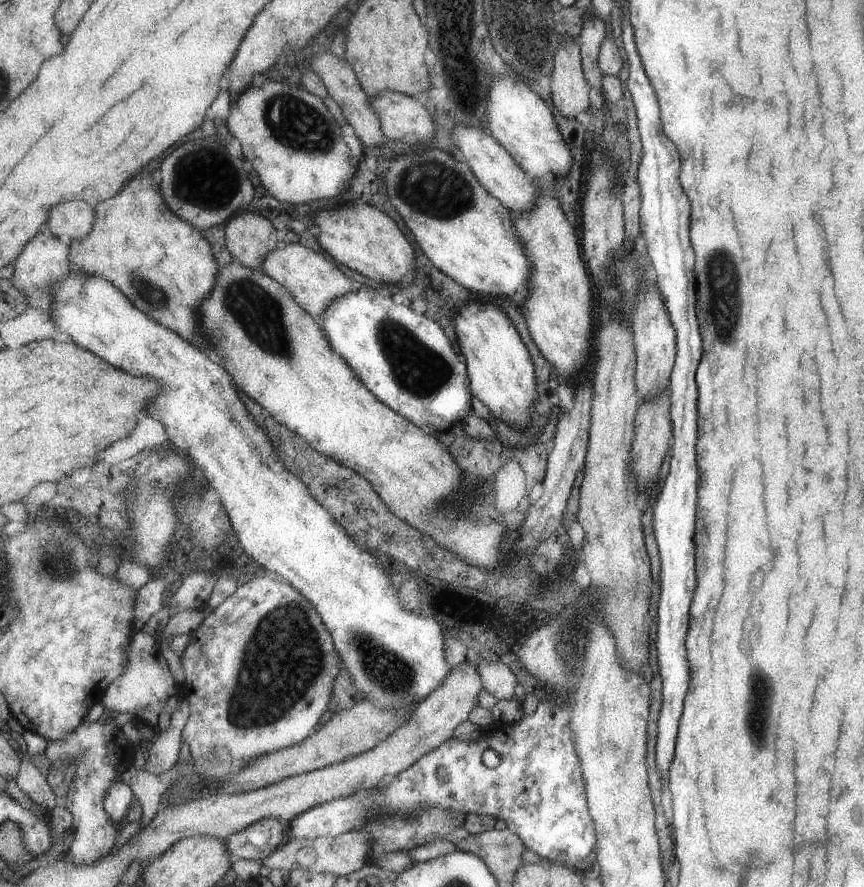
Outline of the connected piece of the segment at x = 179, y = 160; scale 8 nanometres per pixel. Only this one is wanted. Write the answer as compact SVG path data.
M191 140L165 158L159 180L161 194L177 216L205 232L211 226L233 220L253 202L255 188L243 168L243 162L245 158L237 160L227 152L223 140Z

